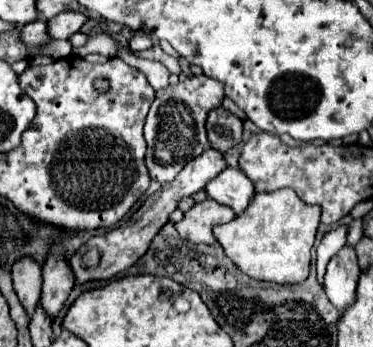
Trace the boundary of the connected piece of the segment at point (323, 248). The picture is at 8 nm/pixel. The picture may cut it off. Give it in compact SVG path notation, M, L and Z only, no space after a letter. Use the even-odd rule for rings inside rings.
M337 226L331 232L327 232L317 248L317 278L319 282L323 282L323 272L327 266L327 260L331 260L331 256L335 256L335 252L339 252L339 248L345 246L347 242L347 226Z

